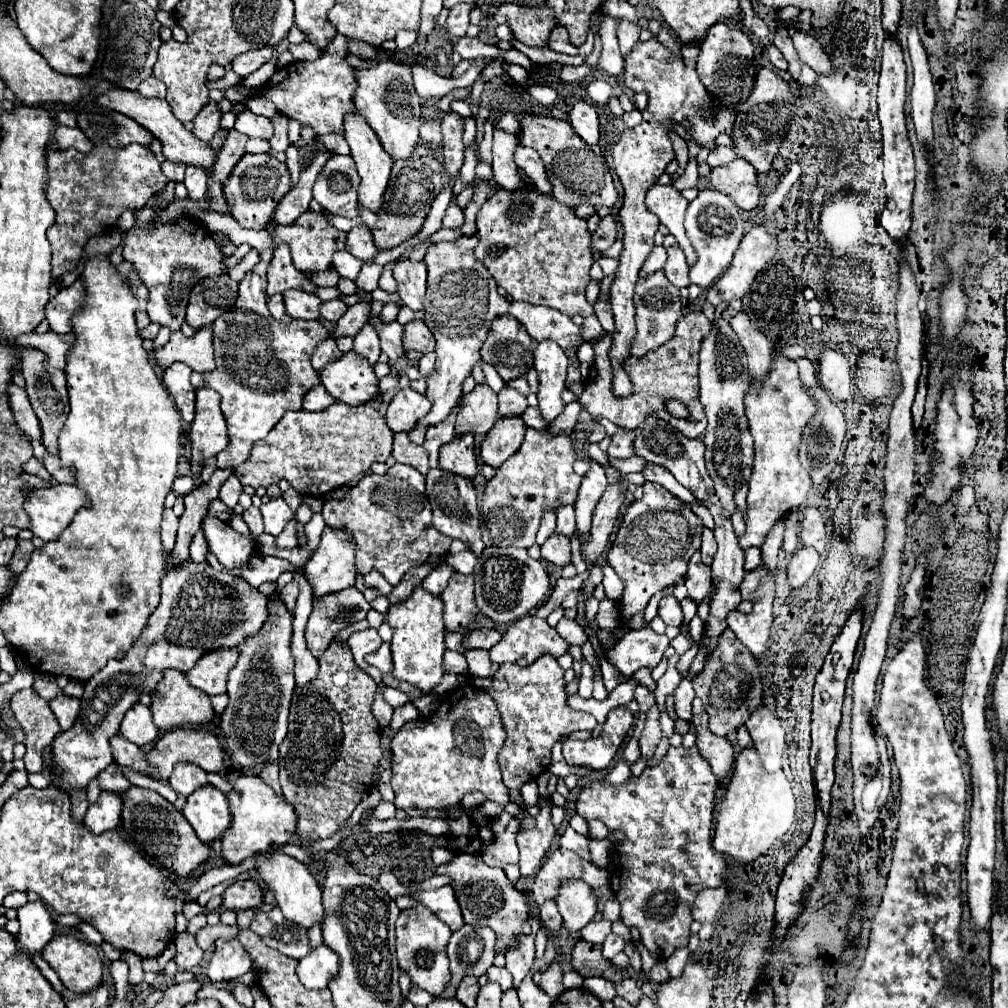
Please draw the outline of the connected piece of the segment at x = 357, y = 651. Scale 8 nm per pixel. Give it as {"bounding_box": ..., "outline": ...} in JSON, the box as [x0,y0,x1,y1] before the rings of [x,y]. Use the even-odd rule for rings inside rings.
{"bounding_box":[347,628,383,685],"outline":[[[367,628],[367,630],[361,630],[361,632],[353,632],[353,634],[349,636],[349,640],[347,640],[347,644],[349,644],[351,652],[353,652],[355,662],[357,662],[357,664],[361,666],[361,669],[365,670],[378,685],[382,684],[381,672],[369,666],[364,658],[369,652],[375,652],[375,650],[381,646],[381,642],[383,642],[383,640],[379,638],[379,634],[377,634],[375,628]]]}

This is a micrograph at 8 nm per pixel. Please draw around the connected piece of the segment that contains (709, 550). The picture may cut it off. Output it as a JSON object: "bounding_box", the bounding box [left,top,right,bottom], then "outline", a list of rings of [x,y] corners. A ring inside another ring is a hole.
{"bounding_box":[701,528,717,564],"outline":[[[705,528],[705,530],[703,530],[703,544],[701,544],[701,560],[703,560],[705,564],[711,564],[713,556],[715,556],[715,548],[717,548],[717,544],[715,544],[715,534],[713,534],[713,530]]]}

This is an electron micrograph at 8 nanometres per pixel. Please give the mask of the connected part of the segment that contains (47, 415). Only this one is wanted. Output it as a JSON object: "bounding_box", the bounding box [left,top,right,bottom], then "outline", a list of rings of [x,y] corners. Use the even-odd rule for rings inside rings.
{"bounding_box":[21,348,69,454],"outline":[[[25,348],[21,352],[21,374],[27,382],[27,394],[31,400],[31,406],[41,422],[41,430],[43,430],[43,444],[51,454],[57,454],[59,444],[59,432],[65,424],[65,418],[69,414],[69,396],[67,396],[67,386],[65,386],[65,372],[63,370],[55,370],[47,364],[47,356],[41,350],[33,350],[33,348]]]}

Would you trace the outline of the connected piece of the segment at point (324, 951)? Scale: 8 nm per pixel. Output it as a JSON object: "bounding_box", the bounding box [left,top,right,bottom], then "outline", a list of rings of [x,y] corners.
{"bounding_box":[297,944,339,990],"outline":[[[321,944],[319,948],[311,950],[305,958],[299,960],[297,974],[307,988],[323,990],[327,988],[329,980],[333,980],[333,976],[339,974],[339,956],[325,944]]]}

